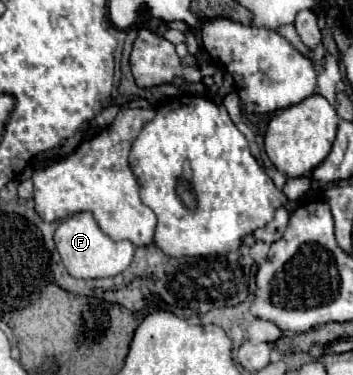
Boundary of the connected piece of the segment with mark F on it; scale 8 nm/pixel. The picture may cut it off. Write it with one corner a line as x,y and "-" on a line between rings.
79,212
71,218
63,220
55,230
55,246
59,256
73,278
109,278
121,274
125,268
131,266
135,256
135,246
125,242
115,242
107,234
101,232
91,212

